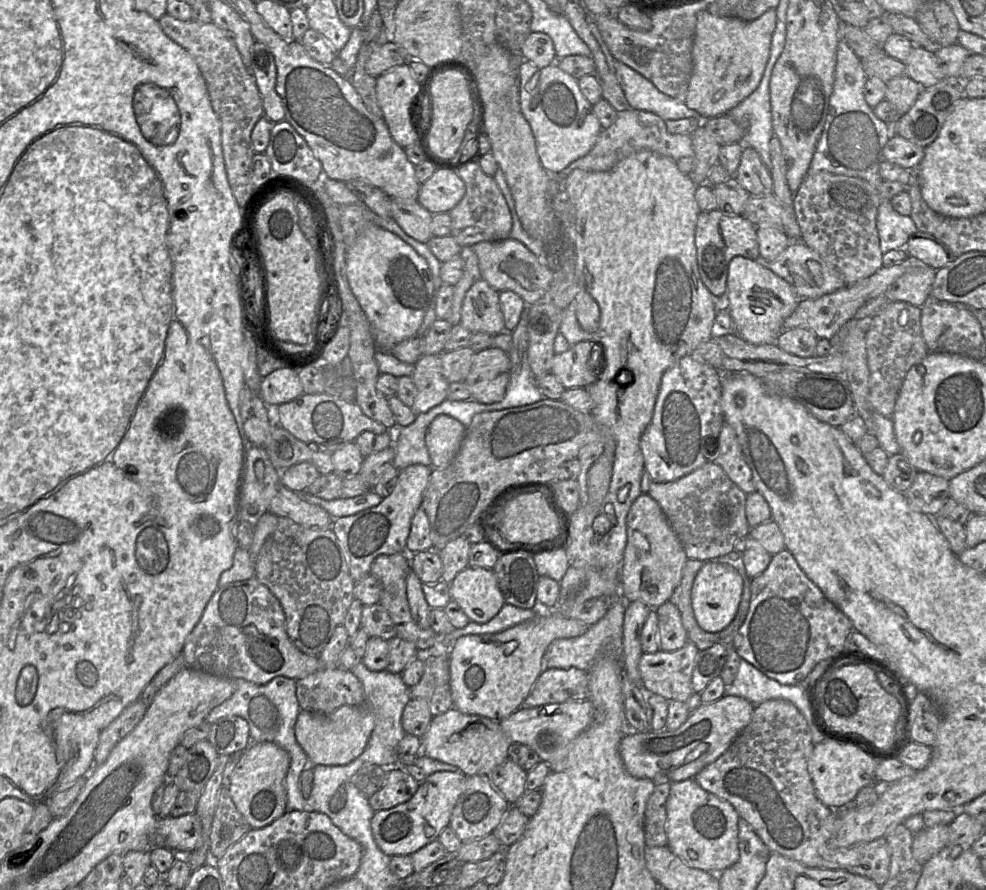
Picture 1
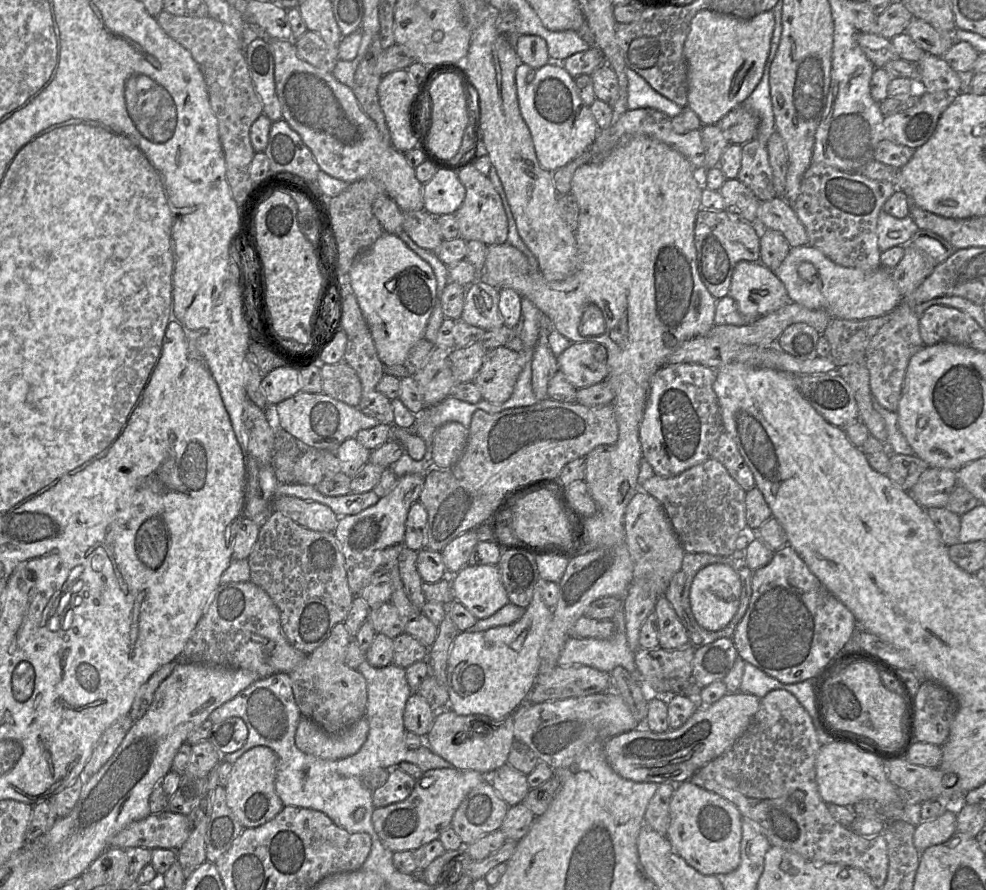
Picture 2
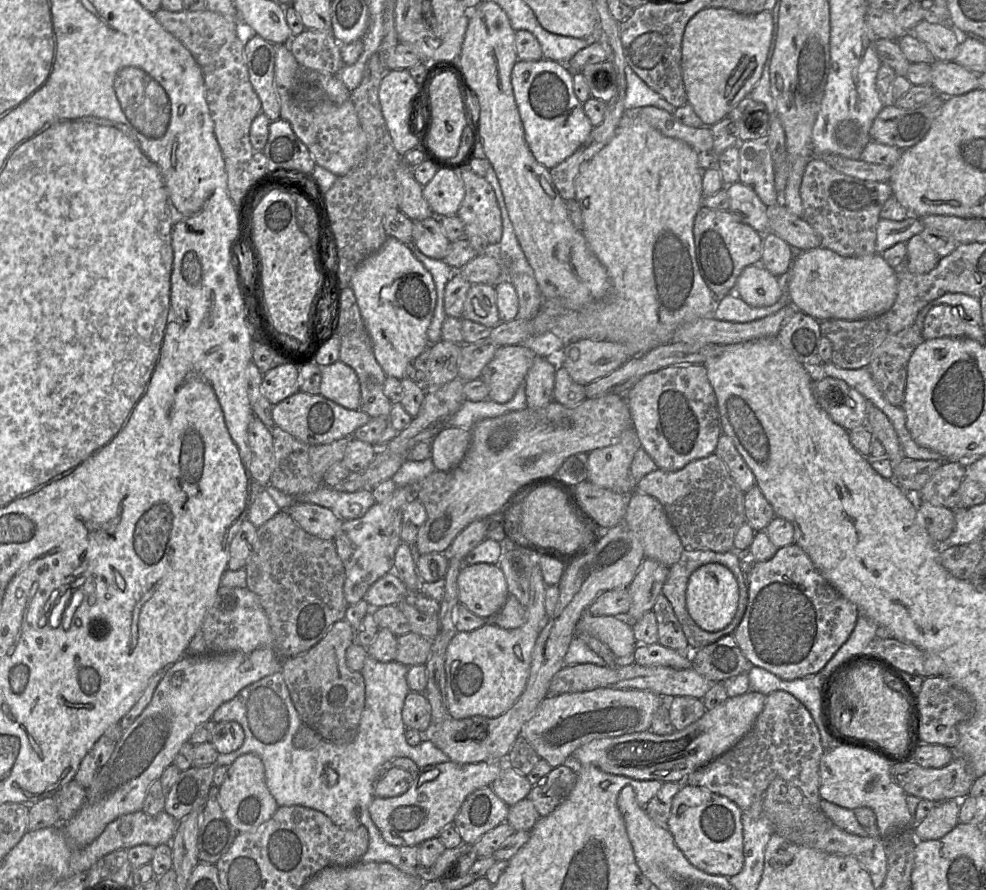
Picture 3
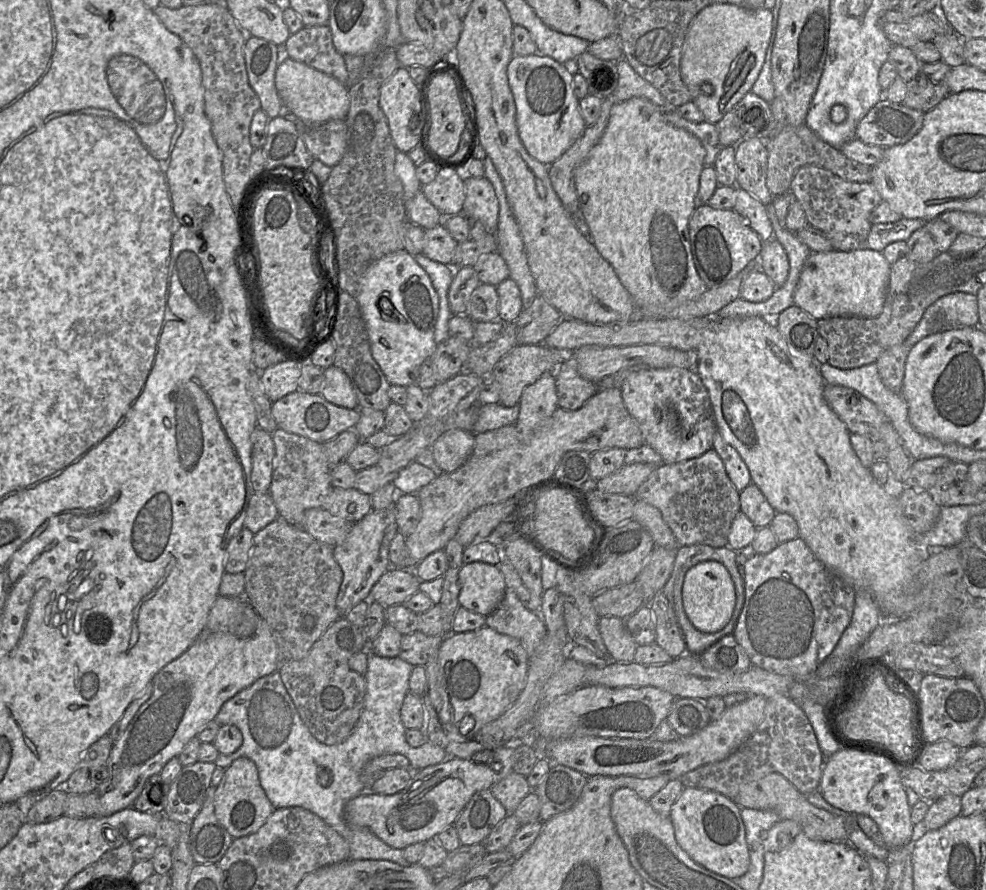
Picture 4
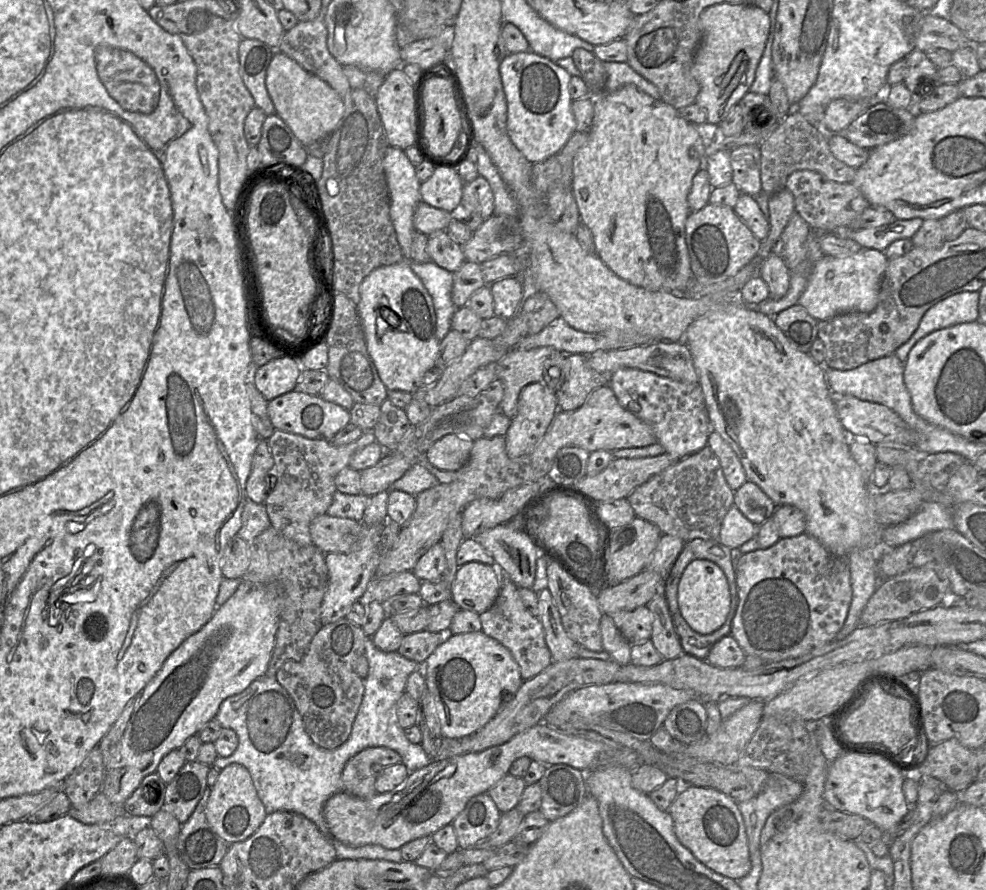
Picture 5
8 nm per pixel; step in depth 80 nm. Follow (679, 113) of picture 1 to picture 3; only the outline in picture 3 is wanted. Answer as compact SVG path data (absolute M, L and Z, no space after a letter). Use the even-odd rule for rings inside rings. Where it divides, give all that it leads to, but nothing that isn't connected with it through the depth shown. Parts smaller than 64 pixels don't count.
M628 64L625 67L625 75L627 80L625 110L642 106L654 106L674 113L676 108L648 86Z

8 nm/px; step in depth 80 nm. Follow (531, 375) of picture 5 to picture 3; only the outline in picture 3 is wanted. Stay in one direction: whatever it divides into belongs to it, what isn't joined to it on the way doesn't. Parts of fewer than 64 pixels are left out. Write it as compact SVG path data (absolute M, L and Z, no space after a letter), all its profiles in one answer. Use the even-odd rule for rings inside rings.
M523 345L498 347L480 377L488 387L488 399L500 404L510 401L525 381L535 357L536 354Z

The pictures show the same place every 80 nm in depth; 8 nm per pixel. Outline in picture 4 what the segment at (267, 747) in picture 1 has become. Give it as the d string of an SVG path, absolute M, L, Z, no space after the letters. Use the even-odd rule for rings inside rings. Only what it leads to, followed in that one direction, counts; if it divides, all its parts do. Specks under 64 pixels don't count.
M247 757L234 760L215 788L215 815L234 839L257 832L275 810L260 784L256 764Z

